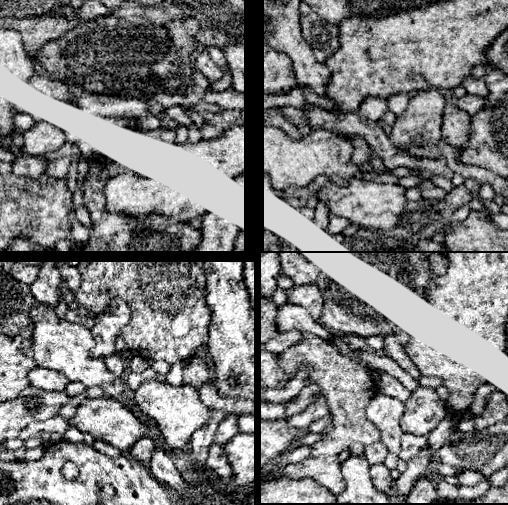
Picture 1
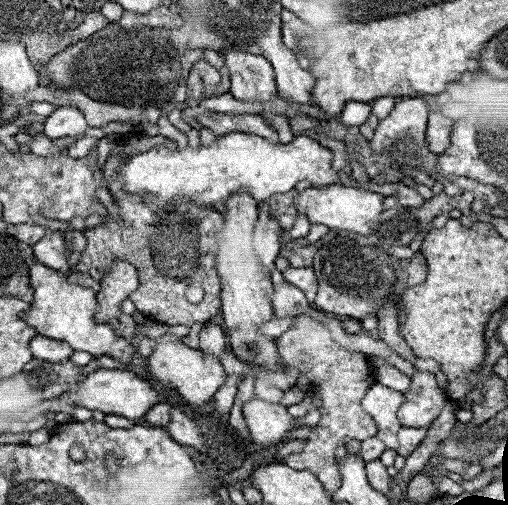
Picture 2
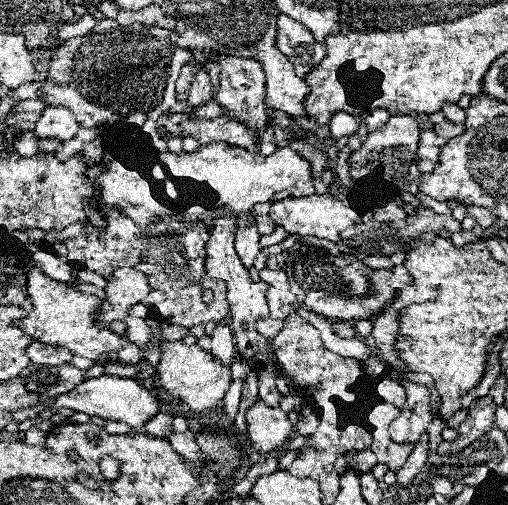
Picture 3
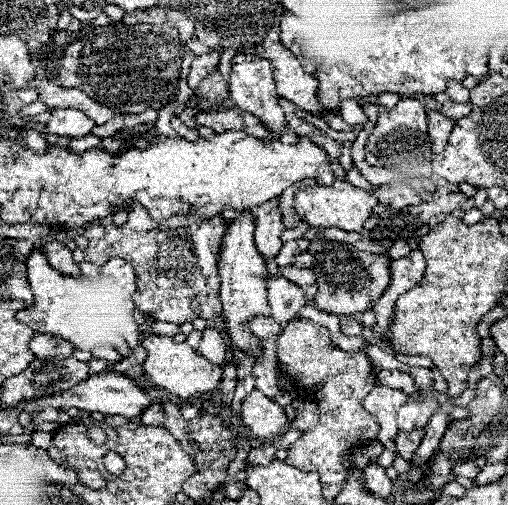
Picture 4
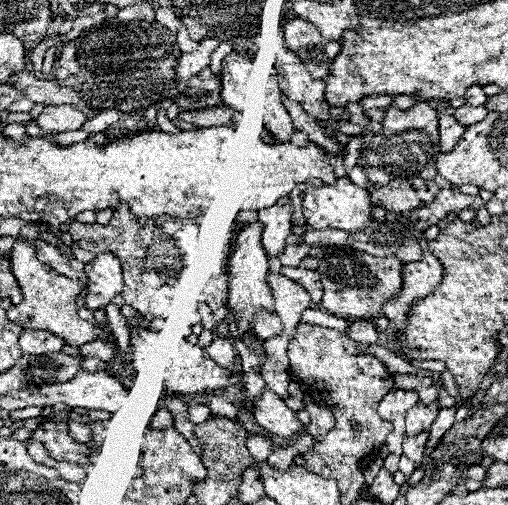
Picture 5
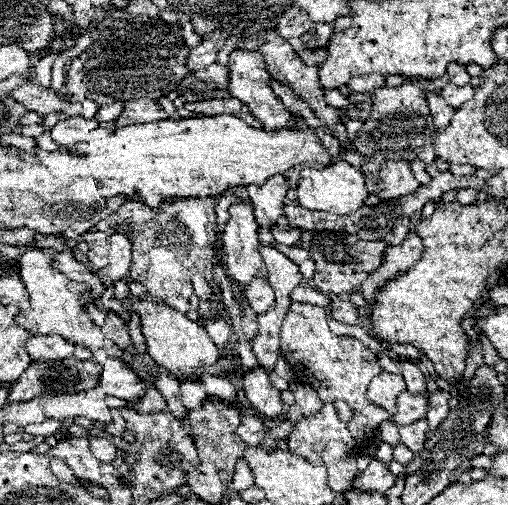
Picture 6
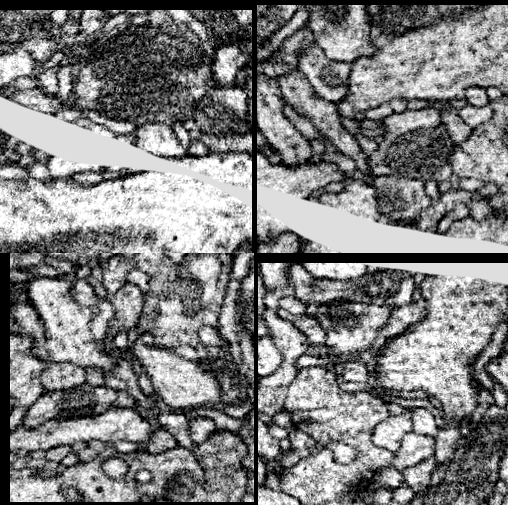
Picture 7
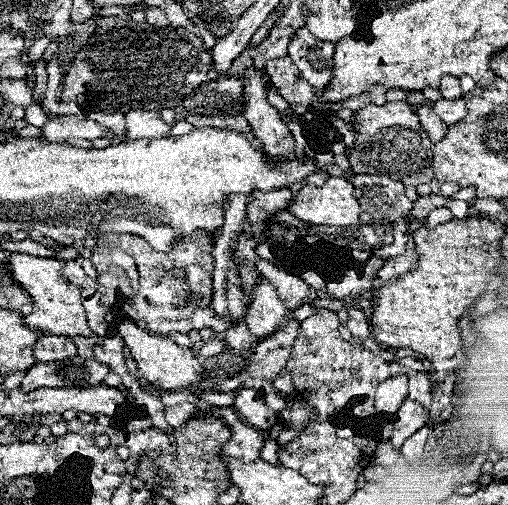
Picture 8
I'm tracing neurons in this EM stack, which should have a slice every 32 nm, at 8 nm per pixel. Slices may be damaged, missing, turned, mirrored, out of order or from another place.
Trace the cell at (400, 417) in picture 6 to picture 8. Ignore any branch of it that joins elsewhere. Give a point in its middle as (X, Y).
(412, 417)

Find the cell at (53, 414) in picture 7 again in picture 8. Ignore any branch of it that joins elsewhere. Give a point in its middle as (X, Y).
(79, 372)

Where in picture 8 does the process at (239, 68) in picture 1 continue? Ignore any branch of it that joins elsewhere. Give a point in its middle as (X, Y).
(278, 143)

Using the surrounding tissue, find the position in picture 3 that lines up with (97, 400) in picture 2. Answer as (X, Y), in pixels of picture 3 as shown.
(97, 404)

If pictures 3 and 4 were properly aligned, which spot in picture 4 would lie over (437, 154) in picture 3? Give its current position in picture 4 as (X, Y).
(447, 134)

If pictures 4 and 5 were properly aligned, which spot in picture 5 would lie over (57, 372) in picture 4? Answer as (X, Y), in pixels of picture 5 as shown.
(44, 368)

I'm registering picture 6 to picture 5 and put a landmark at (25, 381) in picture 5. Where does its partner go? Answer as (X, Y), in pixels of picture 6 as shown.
(38, 390)

